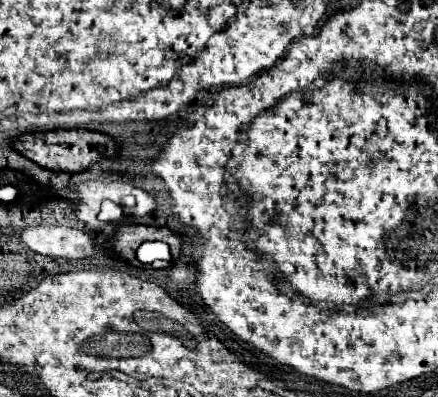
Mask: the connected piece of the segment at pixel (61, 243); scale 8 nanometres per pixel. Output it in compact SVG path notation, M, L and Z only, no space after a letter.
M31 224L17 238L33 252L39 250L43 256L51 258L67 258L67 260L81 260L93 254L91 238L75 228L63 226L39 226Z

